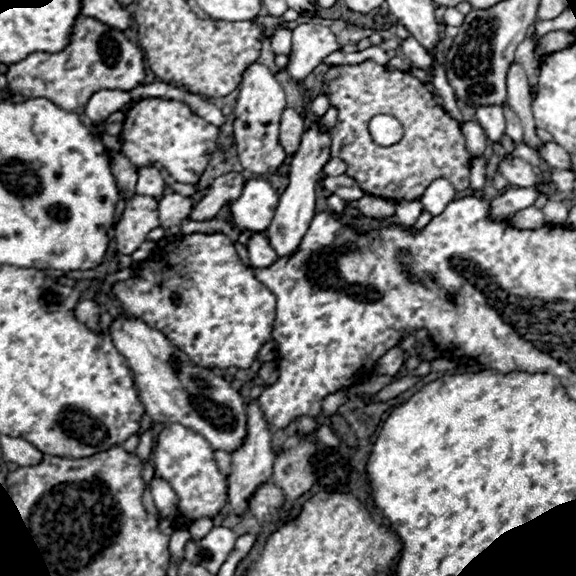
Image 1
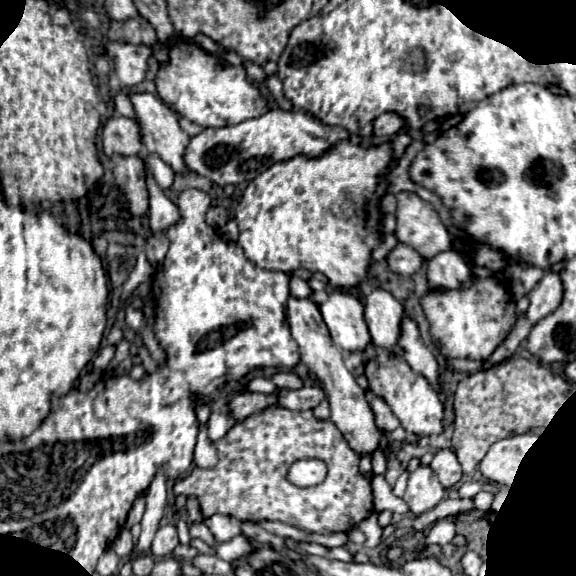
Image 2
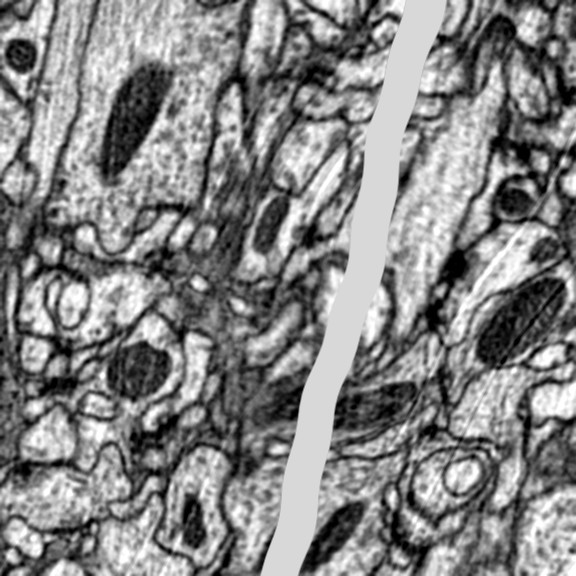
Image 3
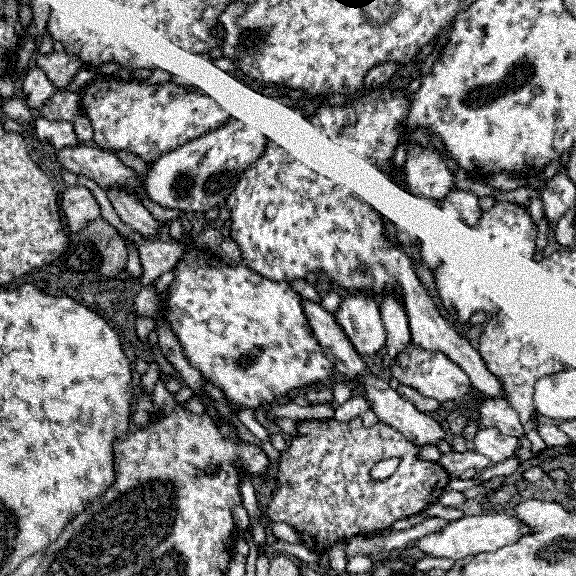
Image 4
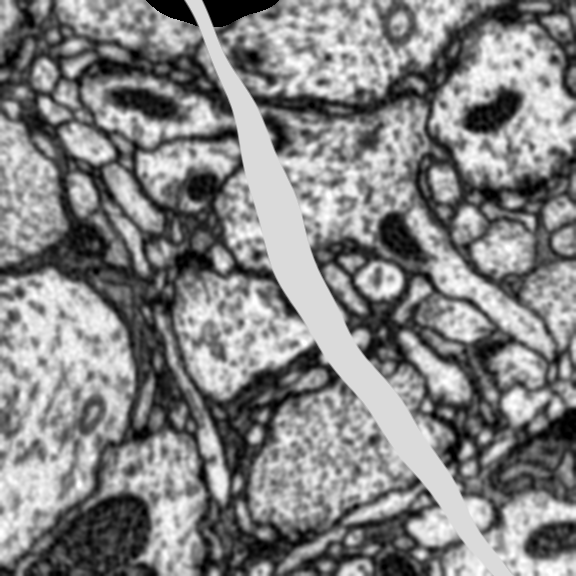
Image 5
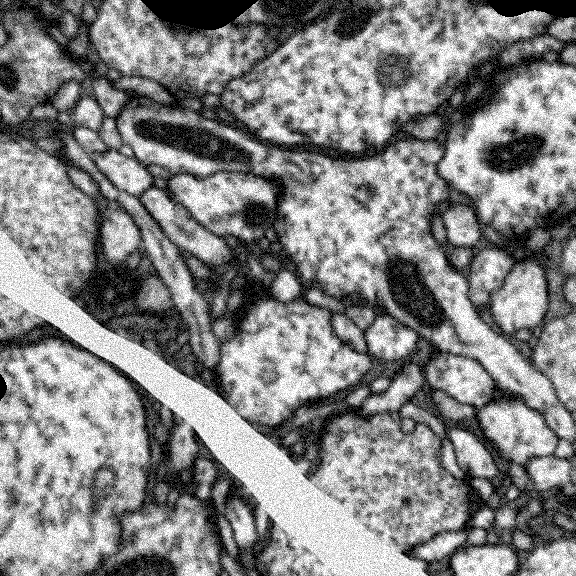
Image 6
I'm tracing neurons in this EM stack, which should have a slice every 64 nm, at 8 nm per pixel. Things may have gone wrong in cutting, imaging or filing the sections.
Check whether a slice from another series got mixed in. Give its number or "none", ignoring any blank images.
3

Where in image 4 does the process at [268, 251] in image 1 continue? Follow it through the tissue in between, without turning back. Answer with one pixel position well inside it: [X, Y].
[303, 288]

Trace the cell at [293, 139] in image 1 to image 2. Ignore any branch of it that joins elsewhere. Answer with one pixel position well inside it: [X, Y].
[385, 420]

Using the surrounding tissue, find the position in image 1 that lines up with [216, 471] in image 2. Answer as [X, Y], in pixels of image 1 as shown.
[443, 180]

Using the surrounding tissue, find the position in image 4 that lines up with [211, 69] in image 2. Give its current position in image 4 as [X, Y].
[143, 102]

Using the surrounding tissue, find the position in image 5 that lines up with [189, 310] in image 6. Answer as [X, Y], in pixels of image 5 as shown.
[144, 273]

